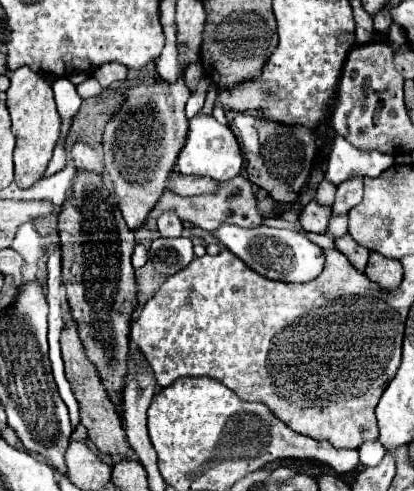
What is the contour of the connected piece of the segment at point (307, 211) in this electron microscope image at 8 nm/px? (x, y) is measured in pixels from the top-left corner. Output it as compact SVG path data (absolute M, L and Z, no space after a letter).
M311 200L303 208L303 212L299 216L299 222L301 222L303 230L325 234L327 224L329 224L329 218L331 218L331 208L329 206L323 206L323 204L315 202L315 200Z

